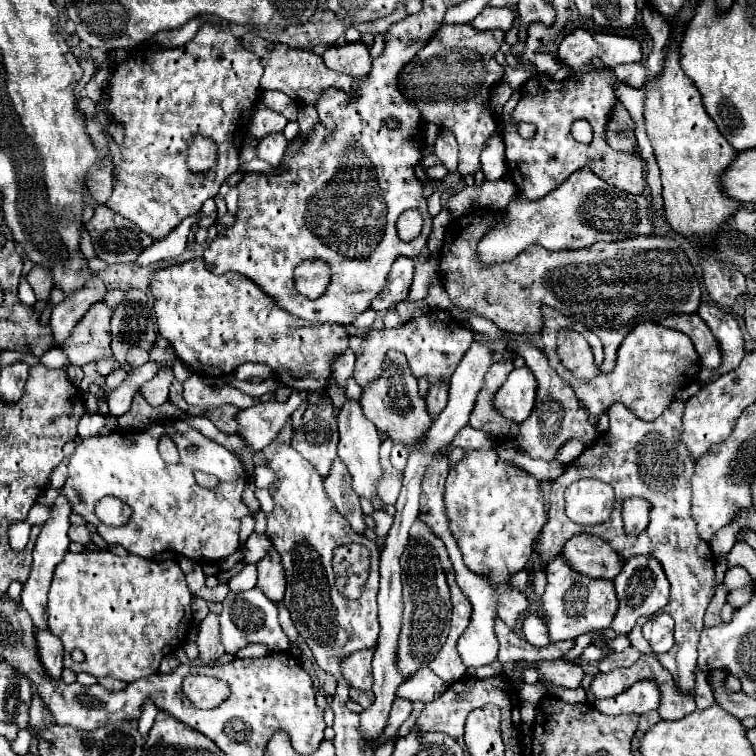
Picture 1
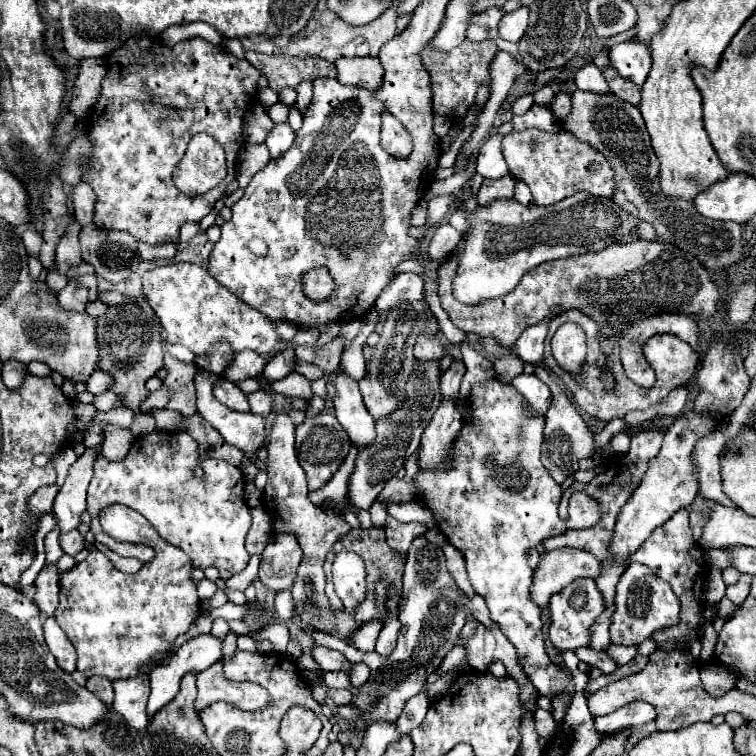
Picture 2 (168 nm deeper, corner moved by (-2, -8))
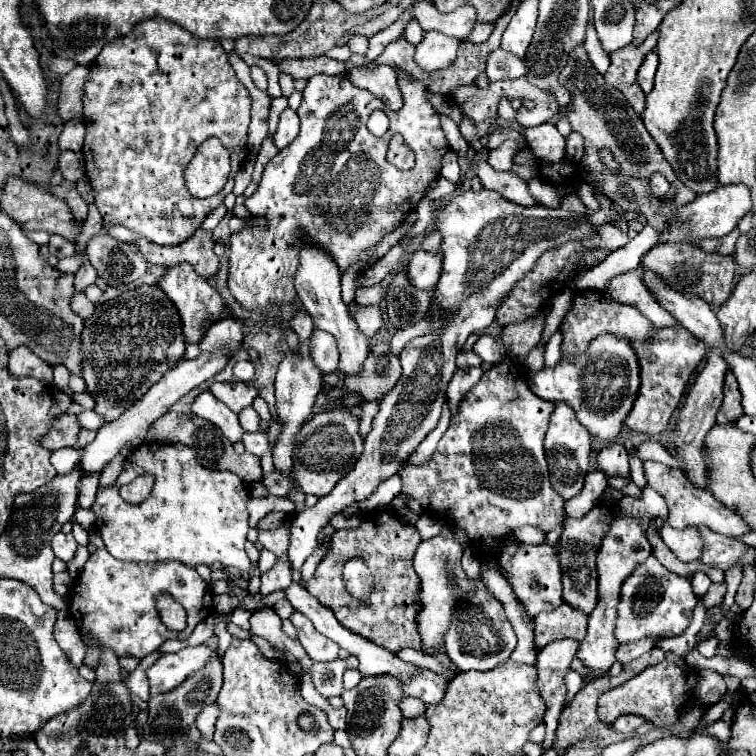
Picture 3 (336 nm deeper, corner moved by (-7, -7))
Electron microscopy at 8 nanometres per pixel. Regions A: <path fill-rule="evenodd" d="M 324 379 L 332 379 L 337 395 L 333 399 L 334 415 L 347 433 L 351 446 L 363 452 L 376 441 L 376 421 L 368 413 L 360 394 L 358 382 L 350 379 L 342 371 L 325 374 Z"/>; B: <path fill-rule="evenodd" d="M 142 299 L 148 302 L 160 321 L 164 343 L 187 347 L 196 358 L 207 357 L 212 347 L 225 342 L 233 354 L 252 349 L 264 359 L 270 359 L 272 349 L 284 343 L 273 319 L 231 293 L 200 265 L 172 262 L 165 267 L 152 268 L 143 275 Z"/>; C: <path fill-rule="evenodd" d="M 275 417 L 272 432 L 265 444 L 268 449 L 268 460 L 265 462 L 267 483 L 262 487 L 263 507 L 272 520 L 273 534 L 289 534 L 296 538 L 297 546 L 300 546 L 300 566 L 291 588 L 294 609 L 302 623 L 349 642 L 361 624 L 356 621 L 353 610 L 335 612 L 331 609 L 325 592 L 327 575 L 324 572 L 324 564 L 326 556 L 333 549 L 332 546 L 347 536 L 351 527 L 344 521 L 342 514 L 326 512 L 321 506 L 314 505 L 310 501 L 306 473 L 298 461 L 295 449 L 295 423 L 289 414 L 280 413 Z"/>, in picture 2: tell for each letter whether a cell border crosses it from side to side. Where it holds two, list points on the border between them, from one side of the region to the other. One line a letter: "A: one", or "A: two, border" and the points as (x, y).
A: one
B: one
C: one

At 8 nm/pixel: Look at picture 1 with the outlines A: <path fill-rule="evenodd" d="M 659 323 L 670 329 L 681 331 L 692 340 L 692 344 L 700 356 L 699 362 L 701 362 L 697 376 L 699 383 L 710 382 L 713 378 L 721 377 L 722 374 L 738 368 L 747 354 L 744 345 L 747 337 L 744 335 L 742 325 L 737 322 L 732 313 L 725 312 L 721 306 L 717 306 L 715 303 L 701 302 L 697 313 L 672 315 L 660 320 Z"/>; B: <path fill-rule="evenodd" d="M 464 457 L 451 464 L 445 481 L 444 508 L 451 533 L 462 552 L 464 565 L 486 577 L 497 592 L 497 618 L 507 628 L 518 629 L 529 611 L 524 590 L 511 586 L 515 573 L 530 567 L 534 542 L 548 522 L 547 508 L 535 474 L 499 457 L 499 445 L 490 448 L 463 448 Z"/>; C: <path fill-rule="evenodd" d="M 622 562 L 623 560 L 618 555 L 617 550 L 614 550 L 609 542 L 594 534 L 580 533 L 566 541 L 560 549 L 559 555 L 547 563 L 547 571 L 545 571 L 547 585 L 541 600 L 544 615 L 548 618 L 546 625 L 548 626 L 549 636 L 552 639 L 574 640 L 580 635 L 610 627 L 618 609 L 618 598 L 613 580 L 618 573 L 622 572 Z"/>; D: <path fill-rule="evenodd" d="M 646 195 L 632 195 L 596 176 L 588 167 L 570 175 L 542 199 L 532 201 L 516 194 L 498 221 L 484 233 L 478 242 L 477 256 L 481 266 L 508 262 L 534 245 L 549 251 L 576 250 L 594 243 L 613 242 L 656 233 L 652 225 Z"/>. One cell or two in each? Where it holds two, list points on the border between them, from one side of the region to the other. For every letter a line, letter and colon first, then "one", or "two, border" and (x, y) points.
A: two, border (696, 314), (705, 322), (716, 339), (721, 355), (717, 367), (701, 366)
B: one
C: two, border (559, 553), (578, 572), (594, 578), (612, 580)
D: one

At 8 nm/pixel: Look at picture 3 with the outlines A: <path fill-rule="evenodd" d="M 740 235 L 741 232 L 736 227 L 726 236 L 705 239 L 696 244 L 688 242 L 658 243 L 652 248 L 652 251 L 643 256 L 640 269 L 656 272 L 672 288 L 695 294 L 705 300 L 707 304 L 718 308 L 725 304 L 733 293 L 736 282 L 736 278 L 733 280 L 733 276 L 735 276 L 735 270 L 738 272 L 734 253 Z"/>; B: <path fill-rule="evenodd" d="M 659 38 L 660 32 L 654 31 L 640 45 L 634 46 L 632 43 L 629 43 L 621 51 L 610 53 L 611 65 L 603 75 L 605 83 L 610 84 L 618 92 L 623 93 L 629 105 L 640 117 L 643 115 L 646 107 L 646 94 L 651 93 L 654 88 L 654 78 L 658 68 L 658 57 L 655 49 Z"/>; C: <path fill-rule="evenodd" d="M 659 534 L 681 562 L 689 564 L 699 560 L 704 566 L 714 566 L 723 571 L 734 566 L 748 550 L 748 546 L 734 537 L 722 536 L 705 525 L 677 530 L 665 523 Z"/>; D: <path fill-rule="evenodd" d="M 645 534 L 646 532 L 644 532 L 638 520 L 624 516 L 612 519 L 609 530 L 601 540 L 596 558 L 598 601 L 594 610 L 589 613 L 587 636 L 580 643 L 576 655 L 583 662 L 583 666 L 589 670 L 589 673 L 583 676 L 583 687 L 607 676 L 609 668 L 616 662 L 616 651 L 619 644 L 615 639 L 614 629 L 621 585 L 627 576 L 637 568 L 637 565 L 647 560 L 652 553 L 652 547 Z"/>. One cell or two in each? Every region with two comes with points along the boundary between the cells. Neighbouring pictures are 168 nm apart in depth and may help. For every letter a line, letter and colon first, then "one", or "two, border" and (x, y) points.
A: two, border (695, 245), (707, 251), (733, 255)
B: two, border (654, 50), (644, 58), (636, 74), (638, 85), (645, 95)
C: two, border (696, 527), (695, 529), (701, 538), (702, 544), (698, 559)
D: one

